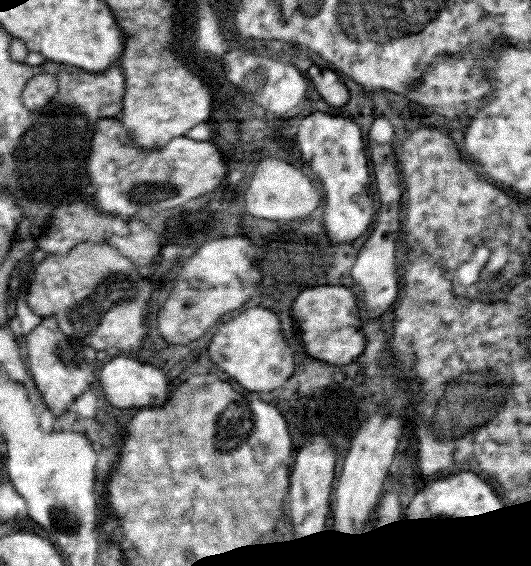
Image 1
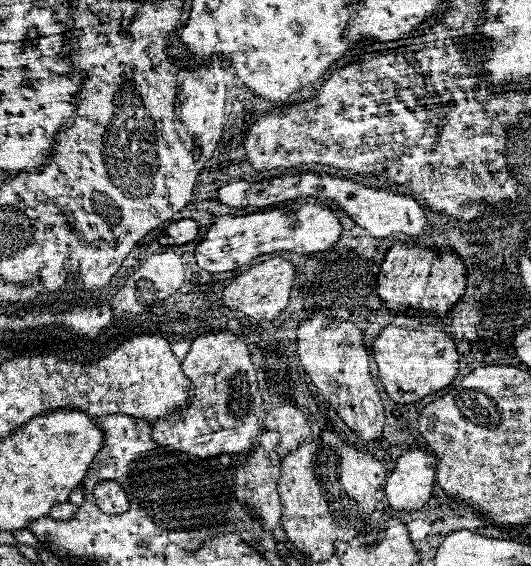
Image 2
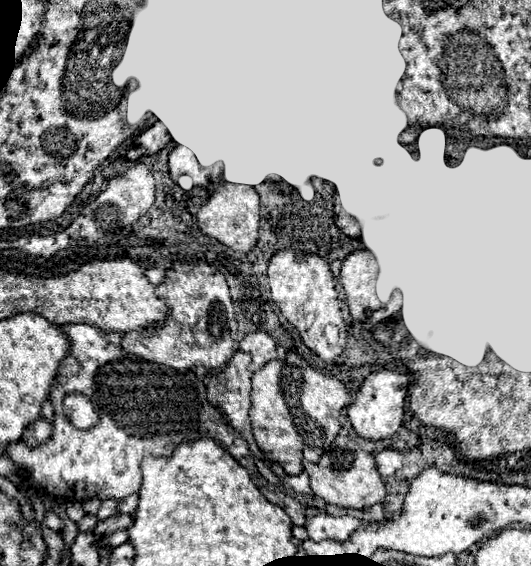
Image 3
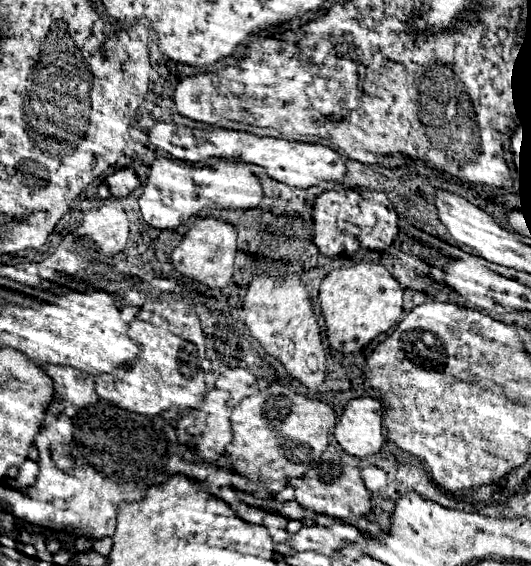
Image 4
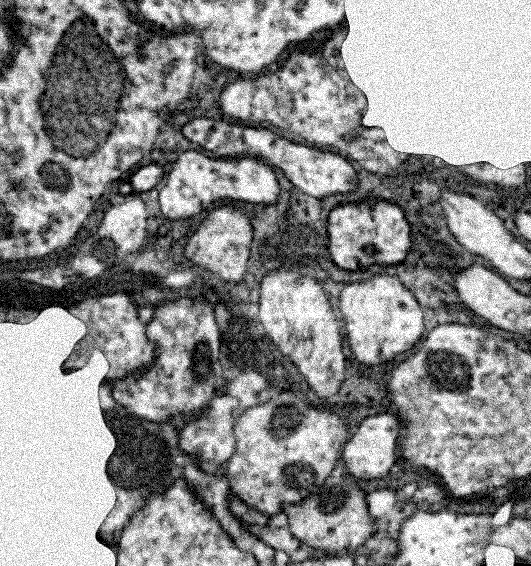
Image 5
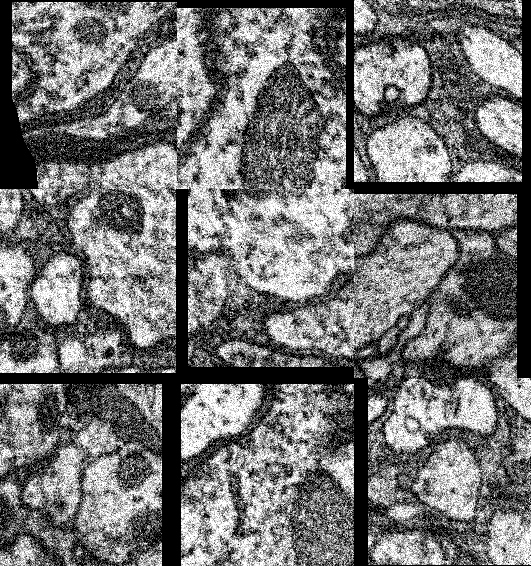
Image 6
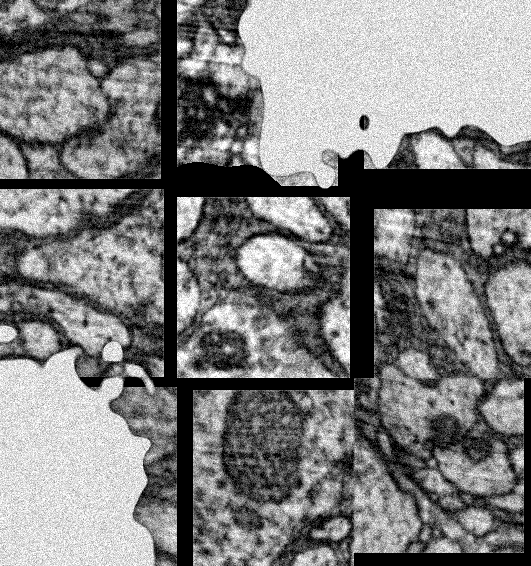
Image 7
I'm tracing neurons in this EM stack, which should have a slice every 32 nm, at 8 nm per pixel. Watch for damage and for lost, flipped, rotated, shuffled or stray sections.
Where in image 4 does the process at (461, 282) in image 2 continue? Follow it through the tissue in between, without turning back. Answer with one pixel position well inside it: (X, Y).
(365, 218)

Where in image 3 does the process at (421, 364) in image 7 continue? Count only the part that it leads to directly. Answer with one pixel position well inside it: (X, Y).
(261, 346)

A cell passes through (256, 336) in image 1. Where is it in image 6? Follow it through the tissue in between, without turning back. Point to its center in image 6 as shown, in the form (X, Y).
(412, 160)

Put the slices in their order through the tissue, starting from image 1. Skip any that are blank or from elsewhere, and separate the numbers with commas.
1, 2, 3, 4, 5, 6, 7

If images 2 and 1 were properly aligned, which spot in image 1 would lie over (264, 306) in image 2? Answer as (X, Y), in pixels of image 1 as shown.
(263, 199)

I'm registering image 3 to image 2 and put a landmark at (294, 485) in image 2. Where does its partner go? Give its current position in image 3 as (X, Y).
(261, 399)

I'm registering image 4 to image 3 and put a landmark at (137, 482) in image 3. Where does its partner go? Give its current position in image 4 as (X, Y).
(111, 524)

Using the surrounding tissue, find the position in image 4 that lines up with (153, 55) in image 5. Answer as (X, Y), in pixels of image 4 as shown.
(112, 52)

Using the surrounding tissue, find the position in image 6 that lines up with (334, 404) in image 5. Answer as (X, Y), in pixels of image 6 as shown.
(17, 243)

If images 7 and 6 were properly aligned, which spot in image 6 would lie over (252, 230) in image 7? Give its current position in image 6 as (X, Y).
(476, 90)

